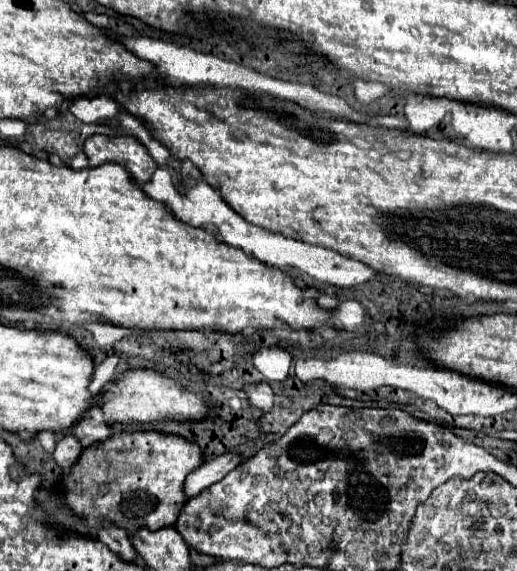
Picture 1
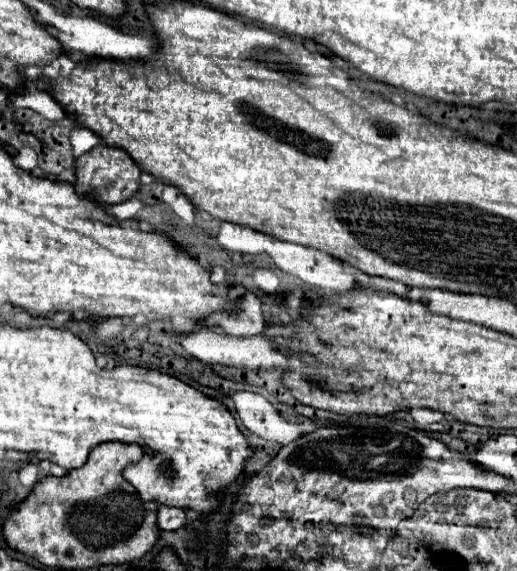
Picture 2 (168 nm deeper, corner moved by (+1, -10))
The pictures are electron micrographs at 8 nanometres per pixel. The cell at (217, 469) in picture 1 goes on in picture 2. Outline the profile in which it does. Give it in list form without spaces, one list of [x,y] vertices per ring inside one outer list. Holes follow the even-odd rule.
[[[160,506],[158,508],[158,522],[162,530],[178,530],[188,522],[188,512],[176,506]]]

